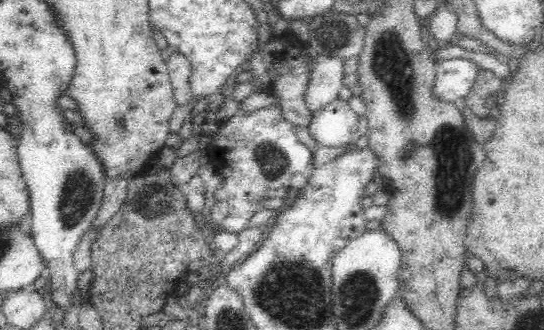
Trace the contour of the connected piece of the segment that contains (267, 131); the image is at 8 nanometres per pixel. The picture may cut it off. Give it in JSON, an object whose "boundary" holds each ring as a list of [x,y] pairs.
{"boundary":[[[278,97],[273,104],[248,116],[238,110],[225,124],[209,130],[213,142],[204,150],[205,160],[211,162],[223,178],[213,196],[210,224],[214,230],[222,228],[223,231],[241,233],[261,209],[259,202],[268,198],[267,190],[290,187],[296,173],[306,174],[313,166],[313,150],[299,142],[296,130],[285,119]]]}

